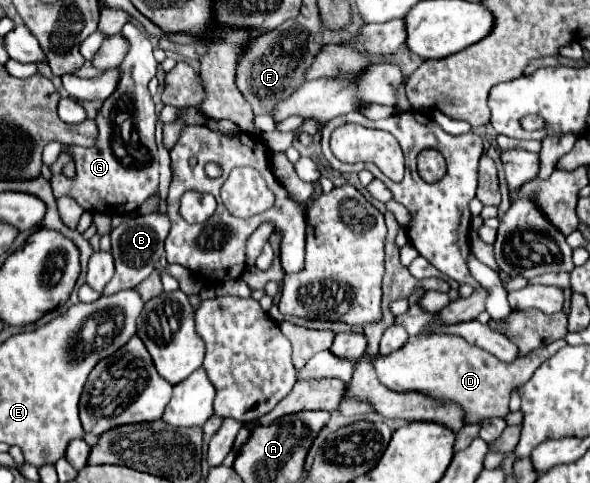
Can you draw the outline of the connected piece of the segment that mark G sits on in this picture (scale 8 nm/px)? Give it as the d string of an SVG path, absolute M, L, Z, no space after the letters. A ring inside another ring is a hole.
M126 23L122 29L122 35L130 41L130 51L126 55L126 59L122 61L122 73L120 73L120 83L116 87L116 91L104 101L96 123L98 123L98 139L94 147L64 147L70 155L74 155L76 159L76 169L78 175L76 179L66 179L64 175L52 175L50 183L54 189L54 195L72 195L84 211L90 213L108 213L107 215L122 215L122 213L132 213L136 211L146 199L150 199L152 195L158 195L158 183L160 183L160 163L158 163L158 147L156 147L156 139L154 139L154 127L156 127L156 111L154 111L154 101L150 97L148 91L148 83L150 79L156 75L156 59L152 55L152 43L150 39L132 23Z

